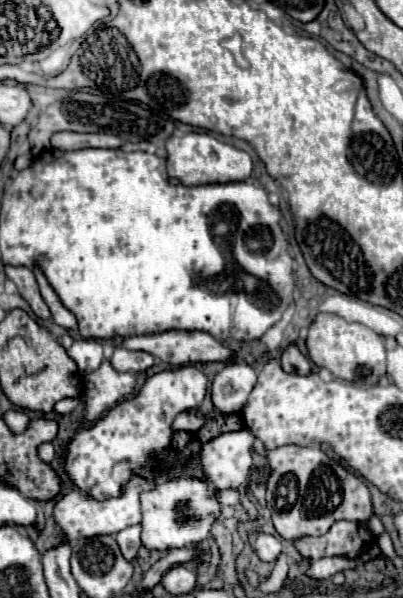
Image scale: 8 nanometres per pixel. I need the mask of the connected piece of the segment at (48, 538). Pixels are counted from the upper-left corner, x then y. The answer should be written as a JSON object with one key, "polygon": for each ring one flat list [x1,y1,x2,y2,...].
{"polygon":[[40,501,40,505,44,511,45,515,45,531,42,531,36,541,35,545,40,554,44,554,44,552,56,545,58,545,61,541,65,540,65,535,63,531,55,522,53,515,53,505,54,501]]}

